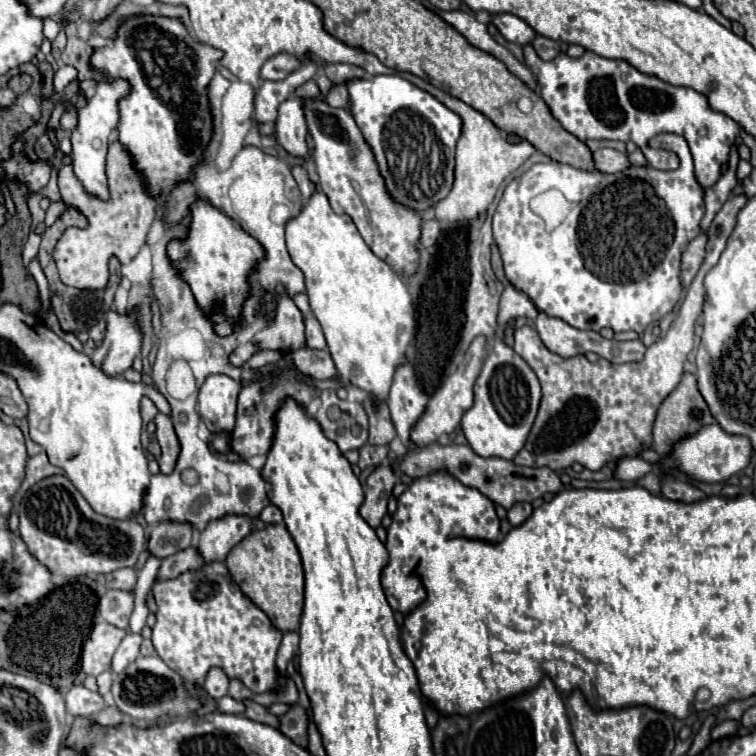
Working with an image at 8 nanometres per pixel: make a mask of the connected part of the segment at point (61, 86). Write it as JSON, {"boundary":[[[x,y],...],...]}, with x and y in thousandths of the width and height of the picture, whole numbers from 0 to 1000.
{"boundary":[[[82,86],[82,89],[74,94],[74,99],[71,99],[71,115],[74,115],[74,120],[85,120],[87,112],[90,112],[93,107],[98,107],[98,104],[101,104],[101,91]]]}

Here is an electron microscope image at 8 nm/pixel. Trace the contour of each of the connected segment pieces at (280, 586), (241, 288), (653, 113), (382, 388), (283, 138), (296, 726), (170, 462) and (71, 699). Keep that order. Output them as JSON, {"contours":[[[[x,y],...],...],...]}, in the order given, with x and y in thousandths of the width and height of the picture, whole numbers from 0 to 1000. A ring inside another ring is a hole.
{"contours":[[[[376,692],[352,694],[320,713],[299,737],[307,766],[360,819],[370,835],[394,835],[402,800],[402,758],[397,731]]],[[[265,266],[254,271],[254,300],[246,319],[228,319],[222,324],[225,343],[241,358],[241,366],[251,374],[254,388],[262,403],[283,422],[288,443],[302,443],[312,433],[317,422],[320,398],[328,390],[325,366],[333,353],[349,340],[347,324],[325,311],[315,295],[304,287],[294,284],[294,279],[283,279],[280,271]],[[283,398],[294,398],[296,409],[283,409]]],[[[704,60],[693,62],[693,83],[704,91],[717,131],[725,136],[730,152],[741,165],[765,184],[820,184],[839,187],[860,221],[884,226],[884,210],[873,210],[873,197],[857,194],[857,187],[870,176],[902,179],[915,200],[923,242],[934,250],[942,247],[955,218],[963,216],[963,200],[979,176],[979,165],[939,142],[934,126],[913,115],[892,115],[865,99],[847,97],[828,81],[812,81],[775,67],[770,75],[757,78],[741,70],[730,81],[717,81]],[[934,168],[937,181],[926,181],[923,171]]],[[[418,253],[402,269],[397,284],[381,292],[378,324],[386,345],[399,356],[405,366],[410,406],[429,435],[429,446],[450,499],[484,517],[495,530],[513,530],[524,485],[537,480],[537,467],[550,440],[545,393],[537,374],[492,335],[492,329],[481,321],[479,311],[474,308],[468,292],[460,284],[447,284],[439,279],[426,253]]],[[[384,128],[370,139],[365,157],[365,184],[368,192],[376,194],[384,205],[407,208],[405,192],[405,155],[402,155],[402,128]]],[[[389,930],[384,935],[381,943],[376,943],[370,948],[370,967],[386,978],[392,985],[397,988],[407,988],[407,959],[410,959],[410,951],[407,951],[407,940],[402,935],[397,935],[394,930]]],[[[209,546],[204,557],[206,557],[206,581],[214,591],[214,604],[209,607],[209,615],[217,628],[225,628],[233,618],[233,610],[235,610],[238,586],[235,586],[235,578],[230,575],[230,562],[222,549]]],[[[98,906],[87,917],[87,935],[90,935],[90,943],[95,948],[101,948],[101,946],[122,948],[130,940],[135,940],[140,935],[140,930],[138,930],[138,925],[135,925],[132,917],[116,914],[111,906]]]]}

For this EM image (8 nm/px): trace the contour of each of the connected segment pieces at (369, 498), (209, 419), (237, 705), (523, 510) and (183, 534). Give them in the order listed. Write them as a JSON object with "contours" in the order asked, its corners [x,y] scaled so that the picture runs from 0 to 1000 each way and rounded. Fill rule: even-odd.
{"contours":[[[[500,618],[484,636],[481,644],[484,660],[476,671],[476,681],[495,700],[503,697],[505,684],[511,681],[511,668],[521,639],[524,639],[524,626],[519,623],[519,618]]],[[[275,496],[262,520],[262,546],[278,573],[304,573],[312,552],[317,507],[302,496]]],[[[294,922],[286,927],[286,938],[294,940],[294,943],[323,943],[323,933],[320,927],[312,927],[307,922]]],[[[683,665],[675,676],[672,676],[672,689],[677,697],[690,694],[701,681],[704,681],[704,668],[701,665]]],[[[214,689],[201,697],[196,726],[201,734],[217,739],[222,734],[230,734],[230,729],[251,724],[254,708],[257,708],[257,697],[251,697],[251,692]]]]}

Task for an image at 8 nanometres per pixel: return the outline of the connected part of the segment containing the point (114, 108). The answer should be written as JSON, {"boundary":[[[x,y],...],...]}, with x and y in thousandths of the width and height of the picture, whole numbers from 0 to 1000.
{"boundary":[[[148,104],[148,107],[132,107],[127,115],[124,128],[119,128],[116,139],[103,147],[103,168],[95,173],[95,213],[98,213],[98,229],[108,239],[111,250],[143,263],[143,247],[140,247],[140,202],[143,189],[153,173],[156,165],[156,131],[164,131],[172,126],[172,110],[167,104]]]}

